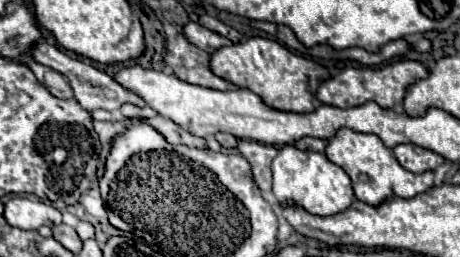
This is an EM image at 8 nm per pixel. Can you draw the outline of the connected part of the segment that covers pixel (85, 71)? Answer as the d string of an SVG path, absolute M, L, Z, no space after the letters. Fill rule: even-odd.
M38 42L38 44L34 44L34 46L30 48L30 54L32 54L32 58L34 58L36 62L40 62L40 64L44 64L44 66L50 66L50 68L58 70L60 74L68 76L70 86L72 86L72 90L74 90L74 98L76 98L78 104L82 104L82 108L88 110L88 112L92 112L92 110L96 110L96 108L104 108L104 110L110 110L110 112L112 112L112 110L118 110L122 104L134 104L134 106L140 106L140 108L148 106L148 104L142 100L142 96L138 96L136 92L130 92L128 88L122 88L122 84L118 84L118 82L114 80L114 76L110 76L110 74L106 74L106 72L94 68L92 64L84 64L84 62L80 62L80 60L74 60L74 58L62 54L56 46L50 46L50 44L46 44L46 42Z

